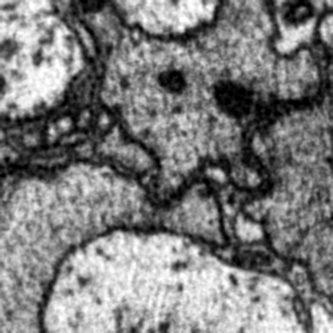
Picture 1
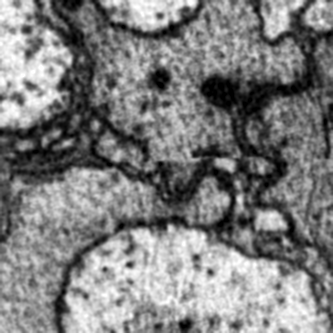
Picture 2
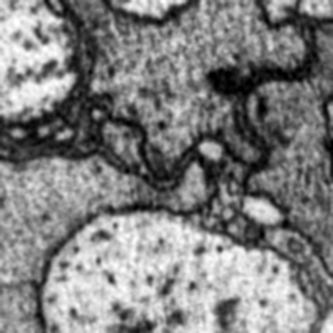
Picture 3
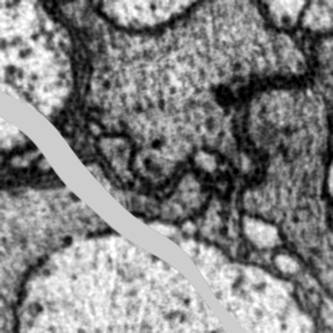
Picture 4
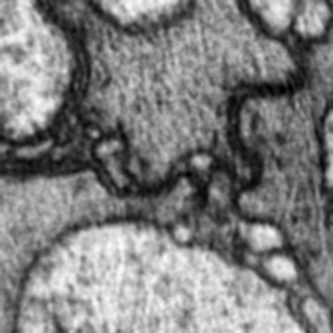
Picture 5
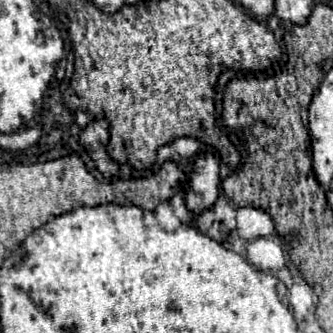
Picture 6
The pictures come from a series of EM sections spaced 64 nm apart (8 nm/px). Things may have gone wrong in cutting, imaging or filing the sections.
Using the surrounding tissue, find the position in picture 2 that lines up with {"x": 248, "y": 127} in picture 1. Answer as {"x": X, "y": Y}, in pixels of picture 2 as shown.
{"x": 239, "y": 119}

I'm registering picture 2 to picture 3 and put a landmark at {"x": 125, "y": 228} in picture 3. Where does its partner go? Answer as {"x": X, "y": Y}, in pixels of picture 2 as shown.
{"x": 140, "y": 239}

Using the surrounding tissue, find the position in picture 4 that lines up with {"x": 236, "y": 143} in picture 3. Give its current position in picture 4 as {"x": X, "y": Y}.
{"x": 232, "y": 159}

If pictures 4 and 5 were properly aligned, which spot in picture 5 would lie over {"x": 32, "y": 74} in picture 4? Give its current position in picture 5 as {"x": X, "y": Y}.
{"x": 26, "y": 81}

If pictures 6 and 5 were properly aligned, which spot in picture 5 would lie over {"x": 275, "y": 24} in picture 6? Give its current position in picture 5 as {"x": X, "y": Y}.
{"x": 290, "y": 37}

